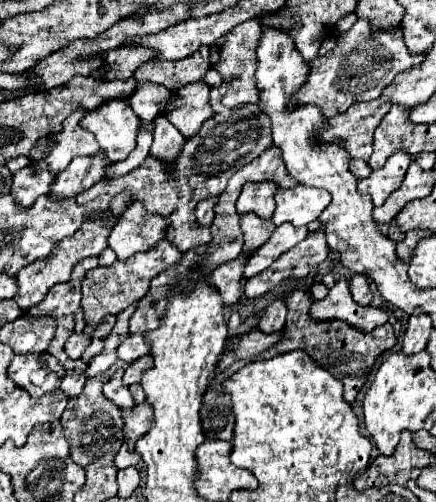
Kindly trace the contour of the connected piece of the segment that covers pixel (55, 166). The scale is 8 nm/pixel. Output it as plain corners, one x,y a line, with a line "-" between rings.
85,110
71,114
63,122
63,130
59,134
51,134
53,146
45,162
49,164
51,172
61,172
69,166
75,156
91,156
99,150
95,136
83,128
79,128
79,120
85,116

